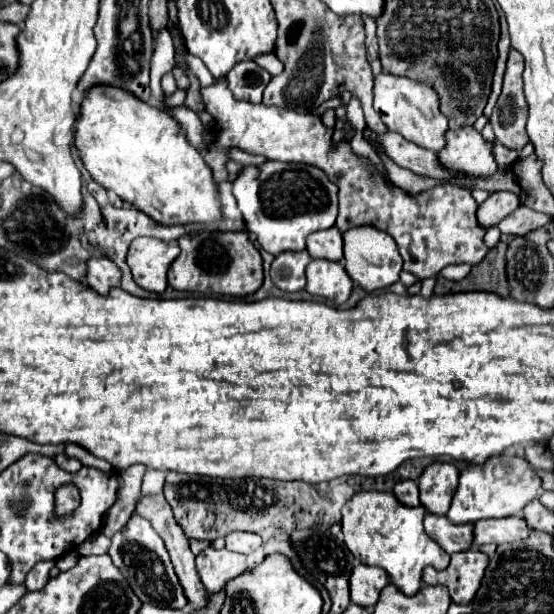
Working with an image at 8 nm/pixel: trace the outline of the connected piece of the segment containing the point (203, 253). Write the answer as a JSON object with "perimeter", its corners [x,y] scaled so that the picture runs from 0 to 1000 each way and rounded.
{"perimeter":[[[356,378],[323,388],[327,414],[305,436],[305,466],[330,476],[446,482],[475,463],[471,414],[442,378]]]}

